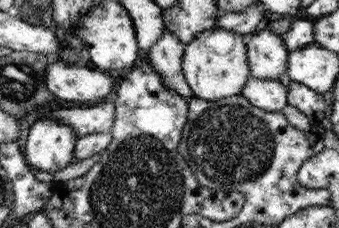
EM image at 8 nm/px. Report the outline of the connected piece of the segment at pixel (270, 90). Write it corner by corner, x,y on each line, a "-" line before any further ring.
249,77
249,82
241,94
254,106
270,112
283,112
284,107
289,103
288,89
279,79

